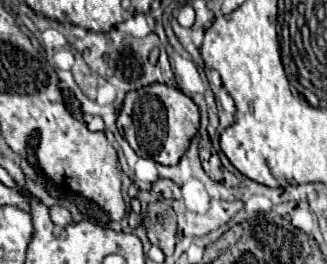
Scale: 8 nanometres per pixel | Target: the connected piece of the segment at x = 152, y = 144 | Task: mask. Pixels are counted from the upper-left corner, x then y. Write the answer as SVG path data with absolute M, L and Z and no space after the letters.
M152 83L126 95L116 123L120 135L130 143L136 155L150 157L162 165L176 165L188 151L190 139L200 127L200 115L194 101L180 89L164 83Z

